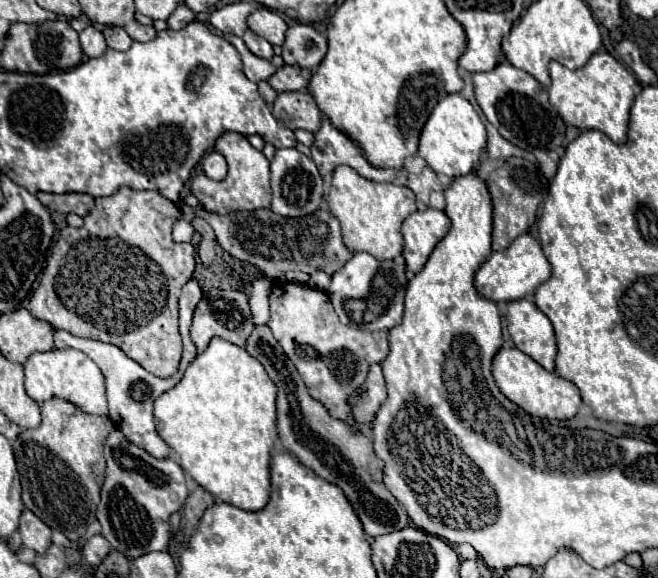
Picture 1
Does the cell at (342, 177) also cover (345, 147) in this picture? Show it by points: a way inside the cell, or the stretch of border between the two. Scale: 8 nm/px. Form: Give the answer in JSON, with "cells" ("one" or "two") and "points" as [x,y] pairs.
{"cells":"two","points":[[330,178],[333,171],[339,165],[348,165],[355,169],[359,175],[371,181],[394,182]]}

